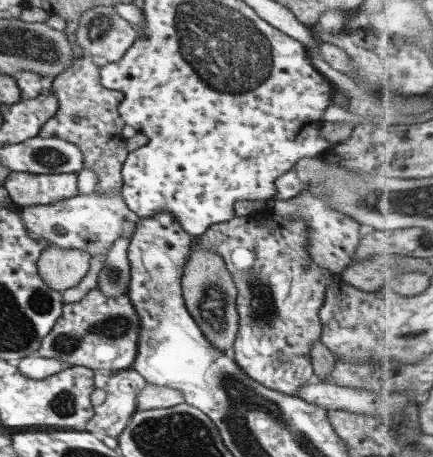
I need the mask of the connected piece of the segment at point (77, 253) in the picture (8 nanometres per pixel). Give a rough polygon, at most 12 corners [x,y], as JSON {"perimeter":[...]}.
{"perimeter":[[50,244],[36,262],[54,290],[76,286],[91,254]]}

